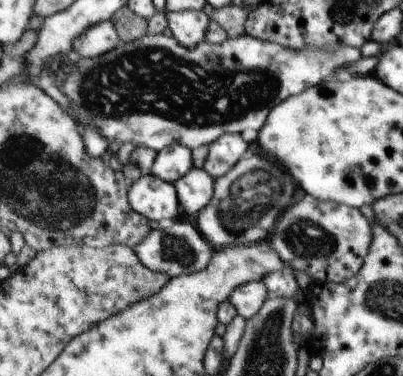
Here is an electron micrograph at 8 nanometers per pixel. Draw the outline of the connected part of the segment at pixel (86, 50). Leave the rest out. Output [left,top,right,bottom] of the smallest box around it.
[75,20,122,58]

